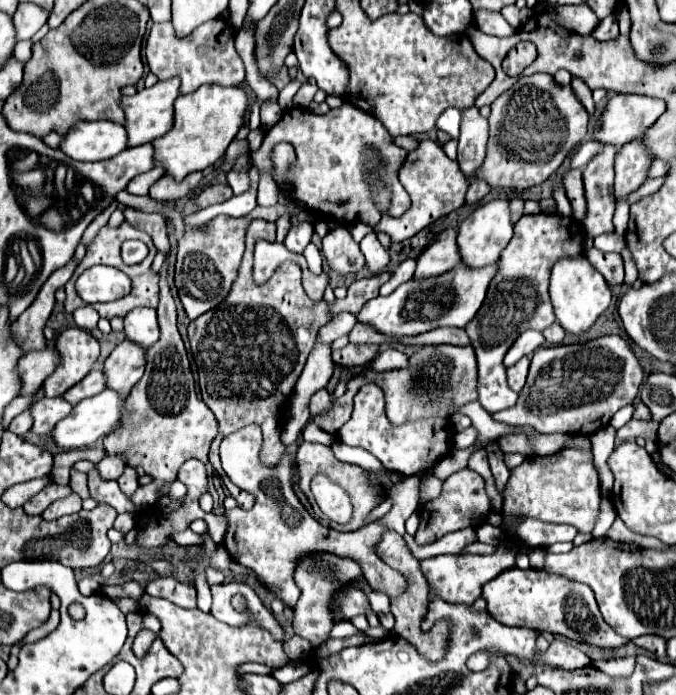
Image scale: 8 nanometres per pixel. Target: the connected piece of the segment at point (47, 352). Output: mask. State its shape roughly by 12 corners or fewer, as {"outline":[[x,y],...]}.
{"outline":[[55,347],[23,355],[23,391],[33,395],[59,363]]}

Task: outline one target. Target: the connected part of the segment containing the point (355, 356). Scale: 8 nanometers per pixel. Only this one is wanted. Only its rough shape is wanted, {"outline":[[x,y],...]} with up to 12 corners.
{"outline":[[347,345],[333,353],[341,367],[367,367],[379,345]]}

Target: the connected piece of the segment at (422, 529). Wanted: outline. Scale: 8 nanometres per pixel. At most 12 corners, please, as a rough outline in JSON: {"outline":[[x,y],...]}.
{"outline":[[461,469],[421,511],[427,545],[481,525],[491,505],[483,477]]}

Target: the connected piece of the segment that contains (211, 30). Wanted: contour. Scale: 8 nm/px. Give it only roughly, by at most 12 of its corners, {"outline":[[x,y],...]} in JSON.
{"outline":[[211,19],[179,39],[155,23],[145,57],[179,93],[239,85],[245,67],[235,33]]}

